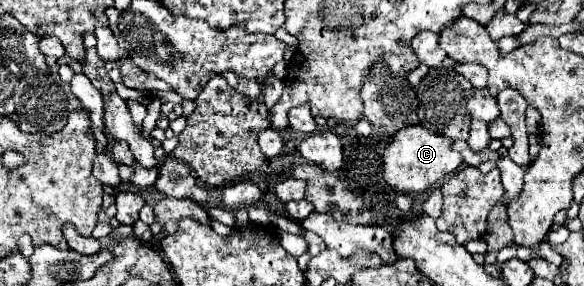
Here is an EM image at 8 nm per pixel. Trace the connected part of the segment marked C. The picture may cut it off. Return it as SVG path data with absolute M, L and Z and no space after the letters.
M408 125L400 129L392 137L392 143L384 151L384 179L388 185L392 185L398 191L426 191L428 187L440 183L444 177L448 177L452 171L456 171L464 161L458 151L452 149L450 137L432 133L430 129L422 125Z

